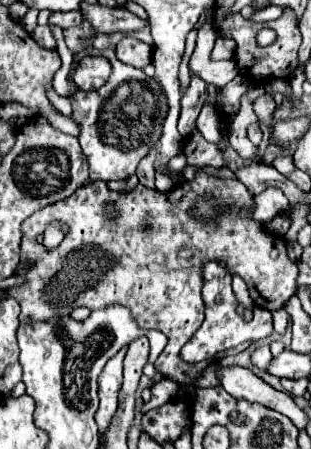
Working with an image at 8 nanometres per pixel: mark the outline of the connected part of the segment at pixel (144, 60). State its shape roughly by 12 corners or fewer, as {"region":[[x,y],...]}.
{"region":[[125,37],[117,43],[117,59],[147,67],[151,45]]}

